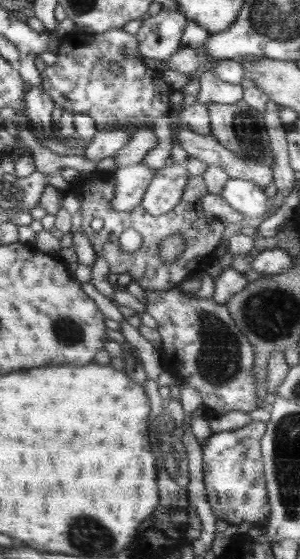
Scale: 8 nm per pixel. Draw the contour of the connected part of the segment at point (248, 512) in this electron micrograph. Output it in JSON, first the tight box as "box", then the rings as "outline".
{"box":[201,420,270,527],"outline":[[[252,420],[236,430],[212,433],[201,446],[204,486],[216,520],[247,527],[268,518],[270,504],[266,494],[266,479],[260,451],[265,432],[265,422]]]}

